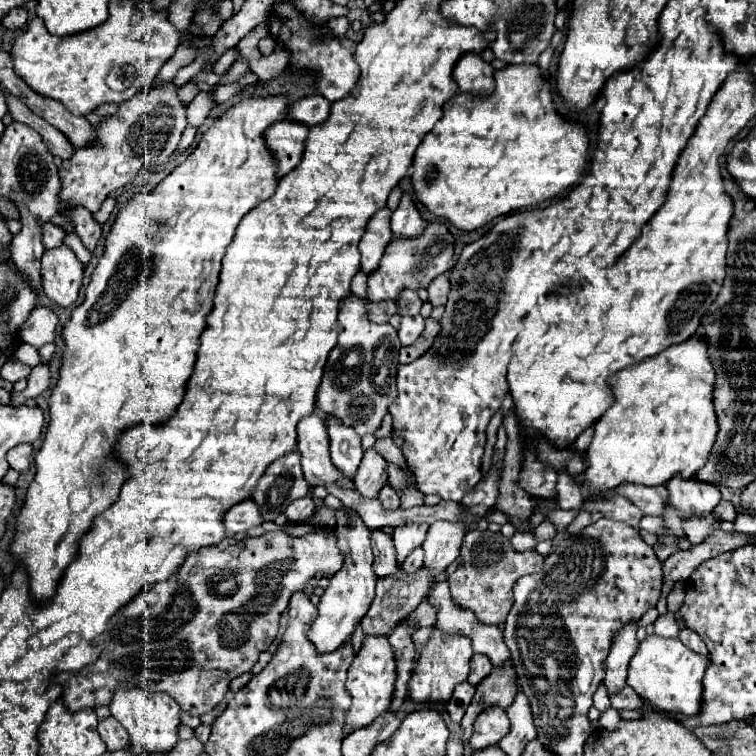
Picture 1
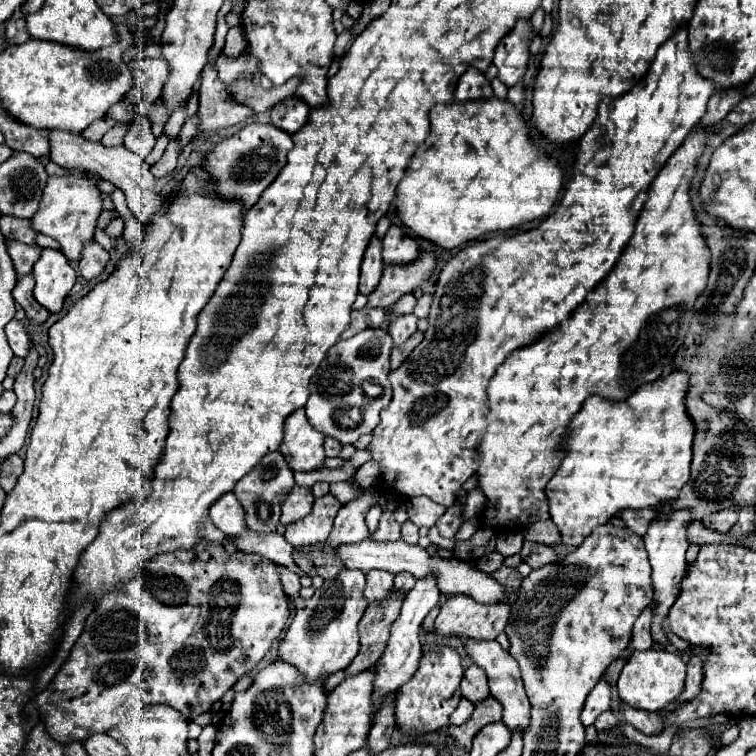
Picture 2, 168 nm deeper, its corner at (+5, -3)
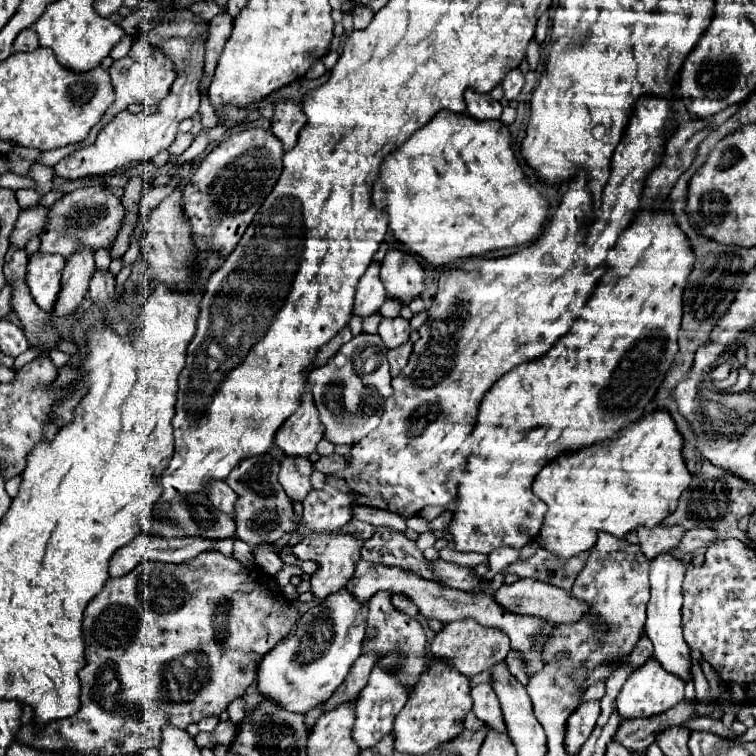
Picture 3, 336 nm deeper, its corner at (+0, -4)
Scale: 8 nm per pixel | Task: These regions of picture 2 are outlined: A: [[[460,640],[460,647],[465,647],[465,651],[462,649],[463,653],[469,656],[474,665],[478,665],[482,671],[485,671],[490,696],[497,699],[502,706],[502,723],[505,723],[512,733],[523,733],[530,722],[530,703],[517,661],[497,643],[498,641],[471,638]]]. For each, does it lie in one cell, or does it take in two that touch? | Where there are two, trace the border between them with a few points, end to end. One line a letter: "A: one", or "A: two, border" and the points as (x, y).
A: one

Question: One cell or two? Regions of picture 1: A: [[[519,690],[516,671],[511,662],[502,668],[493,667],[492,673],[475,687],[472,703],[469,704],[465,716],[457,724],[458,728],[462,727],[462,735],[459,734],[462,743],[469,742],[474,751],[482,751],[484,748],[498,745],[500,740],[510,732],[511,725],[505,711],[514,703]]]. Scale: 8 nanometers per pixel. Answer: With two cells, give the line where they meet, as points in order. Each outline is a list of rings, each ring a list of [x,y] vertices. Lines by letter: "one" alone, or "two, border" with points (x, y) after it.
A: two, border (504, 711), (496, 706), (487, 707), (473, 722), (473, 731), (469, 741)

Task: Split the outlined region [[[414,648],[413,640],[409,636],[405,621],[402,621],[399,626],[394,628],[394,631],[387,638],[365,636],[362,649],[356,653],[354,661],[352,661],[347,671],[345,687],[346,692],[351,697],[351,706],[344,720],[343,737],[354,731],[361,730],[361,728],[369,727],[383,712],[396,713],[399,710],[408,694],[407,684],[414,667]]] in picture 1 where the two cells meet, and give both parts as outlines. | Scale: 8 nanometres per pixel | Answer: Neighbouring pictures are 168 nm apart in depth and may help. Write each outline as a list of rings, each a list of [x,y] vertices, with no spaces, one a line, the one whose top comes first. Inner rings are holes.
[[[405,621],[399,624],[394,631],[390,633],[387,640],[392,647],[394,660],[396,660],[396,681],[392,694],[392,701],[389,712],[396,713],[402,706],[404,699],[408,694],[408,682],[414,667],[414,644],[407,631]]]
[[[365,636],[362,649],[356,653],[347,671],[345,687],[351,697],[351,706],[344,720],[343,737],[369,727],[378,716],[389,711],[396,681],[396,664],[387,638]]]

